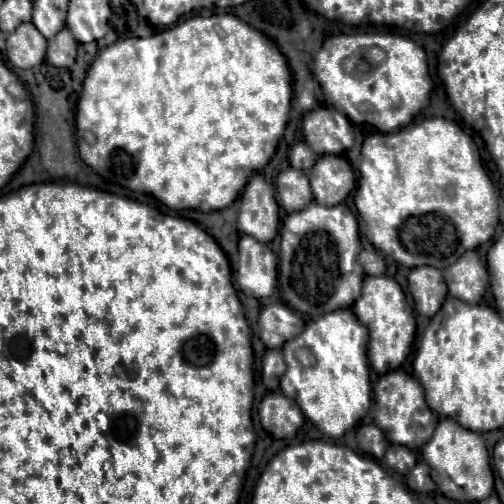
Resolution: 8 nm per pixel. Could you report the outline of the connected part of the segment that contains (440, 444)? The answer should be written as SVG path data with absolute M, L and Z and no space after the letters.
M442 418L438 422L432 438L422 448L422 460L430 466L432 478L438 484L440 492L450 500L484 500L494 490L494 474L484 438L472 430L464 430L458 422L452 422L450 418Z

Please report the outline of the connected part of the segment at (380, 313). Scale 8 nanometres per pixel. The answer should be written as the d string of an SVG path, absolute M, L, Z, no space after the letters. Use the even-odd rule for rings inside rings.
M366 276L362 284L362 296L354 302L352 310L358 316L358 320L368 328L370 340L368 340L368 362L374 372L386 374L396 370L404 358L408 356L414 332L416 332L416 320L410 312L406 312L406 296L400 288L400 284L394 278L388 276Z

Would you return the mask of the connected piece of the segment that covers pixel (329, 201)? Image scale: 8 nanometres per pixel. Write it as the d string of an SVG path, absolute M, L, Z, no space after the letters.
M320 156L310 170L314 200L322 206L336 206L354 190L356 178L352 166L342 156Z

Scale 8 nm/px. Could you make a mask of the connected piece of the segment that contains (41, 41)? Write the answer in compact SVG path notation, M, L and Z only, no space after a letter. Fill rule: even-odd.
M20 24L6 40L6 56L12 66L16 68L34 68L38 66L44 56L48 42L46 38L36 30L34 24Z

